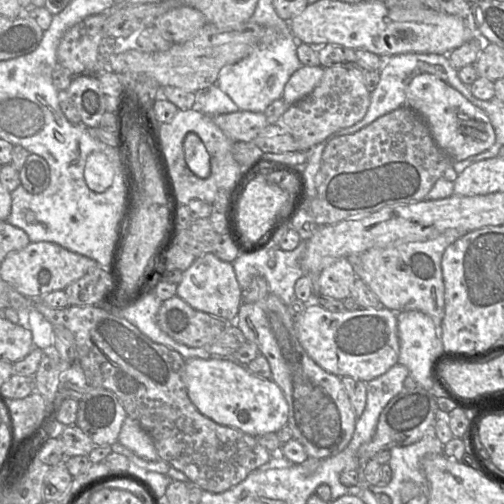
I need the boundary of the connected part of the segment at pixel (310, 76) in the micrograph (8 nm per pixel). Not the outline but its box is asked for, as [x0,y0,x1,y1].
[282,66,324,105]

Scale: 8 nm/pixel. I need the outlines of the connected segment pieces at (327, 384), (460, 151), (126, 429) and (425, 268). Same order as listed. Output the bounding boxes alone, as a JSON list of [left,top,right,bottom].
[[235,293,357,458],[406,73,495,161],[117,416,160,461],[355,229,468,327]]

